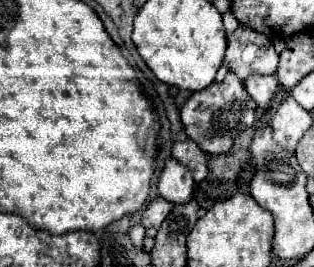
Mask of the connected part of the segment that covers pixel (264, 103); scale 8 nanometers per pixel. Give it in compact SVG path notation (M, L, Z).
M252 73L246 79L246 89L250 93L250 97L258 103L258 107L268 109L272 95L276 93L276 85L278 81L272 75L260 75L260 73Z

